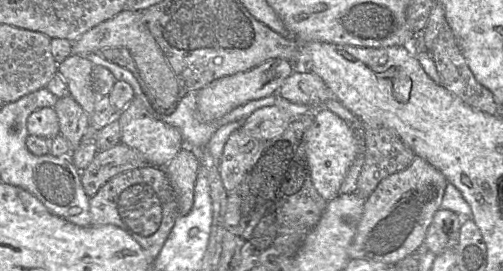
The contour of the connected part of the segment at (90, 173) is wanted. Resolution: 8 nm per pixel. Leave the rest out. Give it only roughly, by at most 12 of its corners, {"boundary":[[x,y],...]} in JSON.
{"boundary":[[119,143],[81,172],[92,198],[118,175],[149,165]]}

